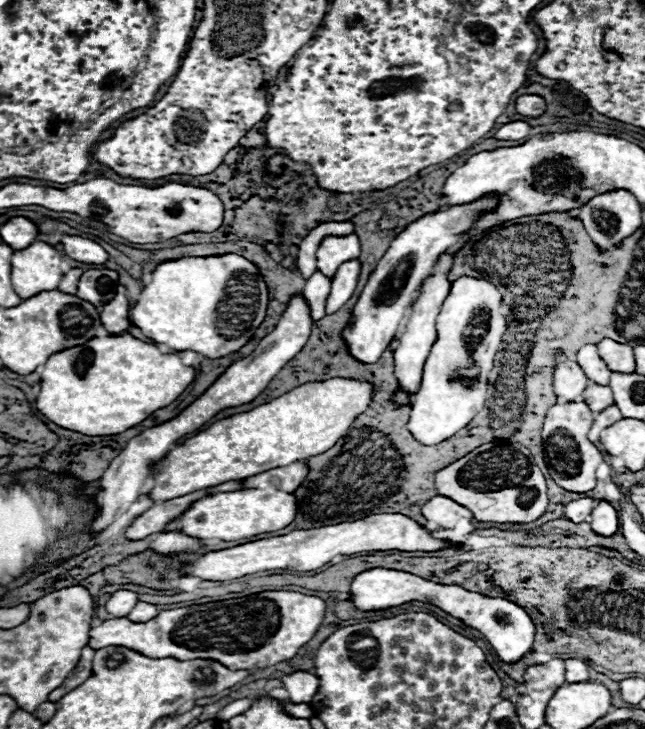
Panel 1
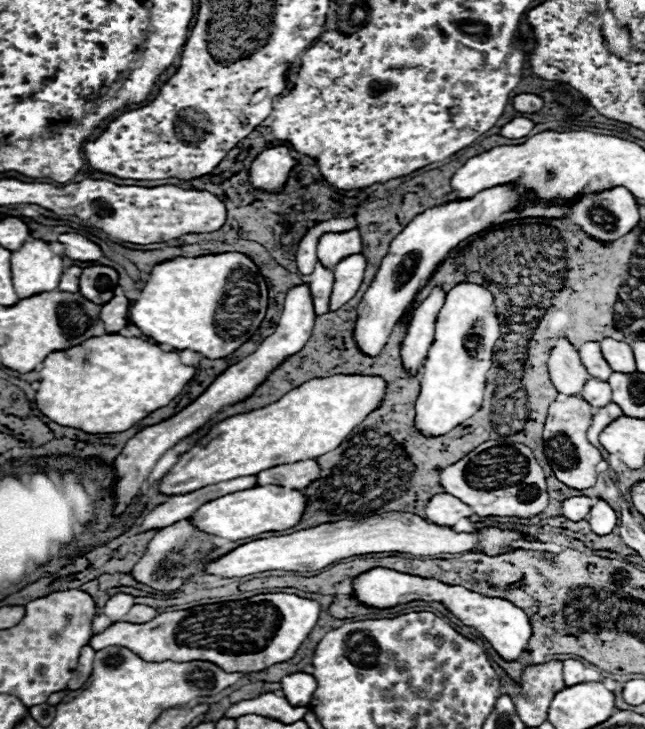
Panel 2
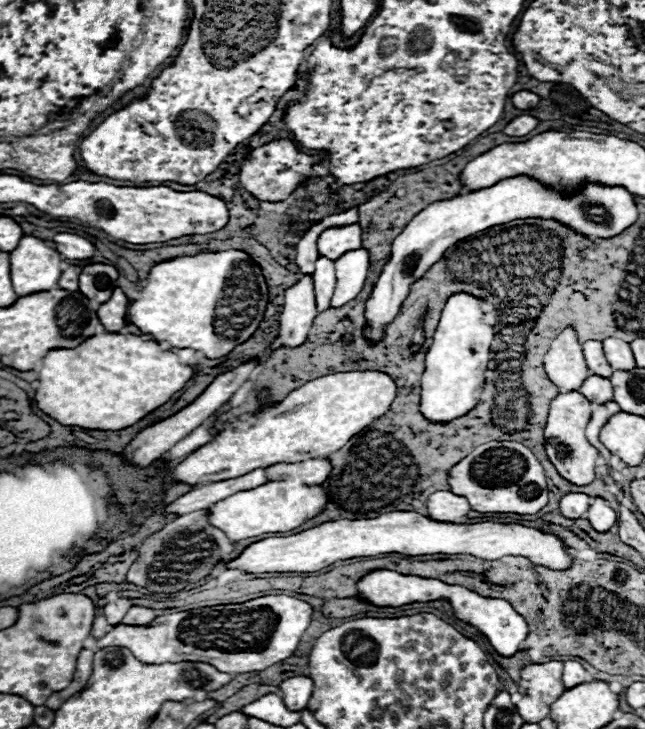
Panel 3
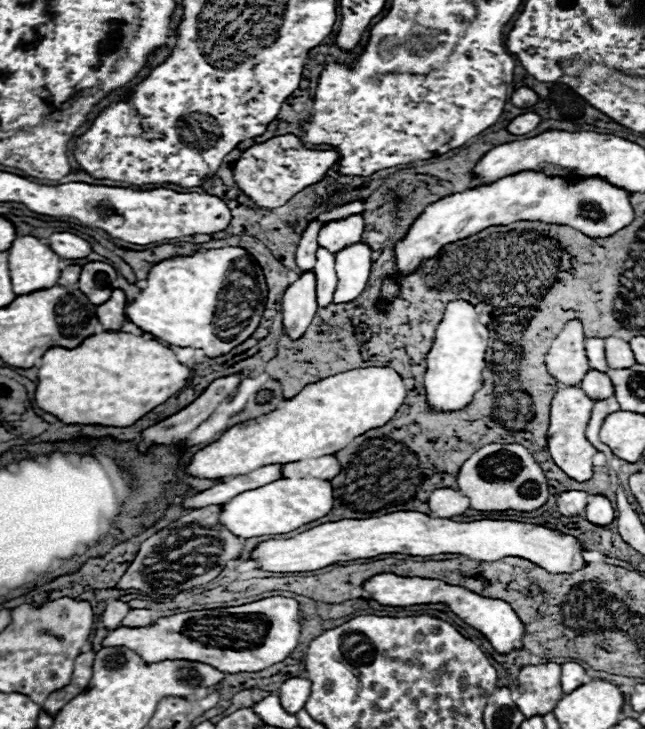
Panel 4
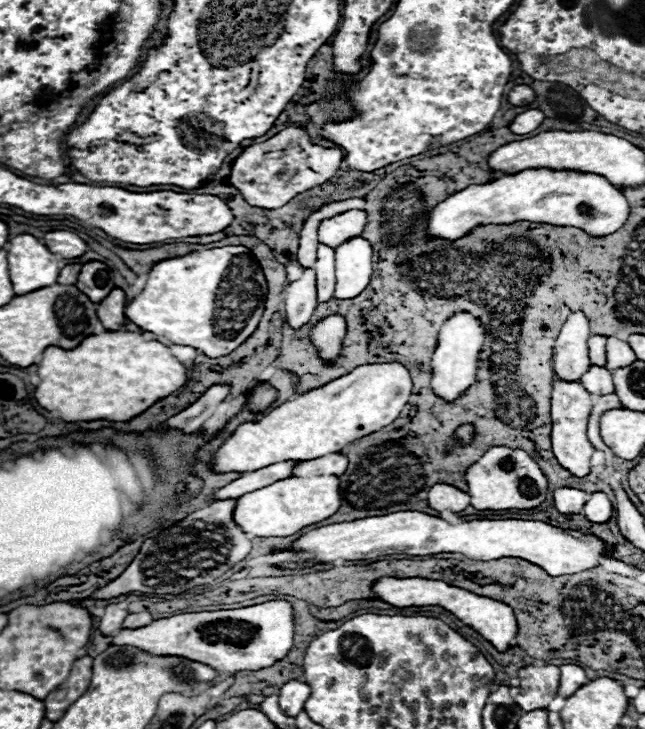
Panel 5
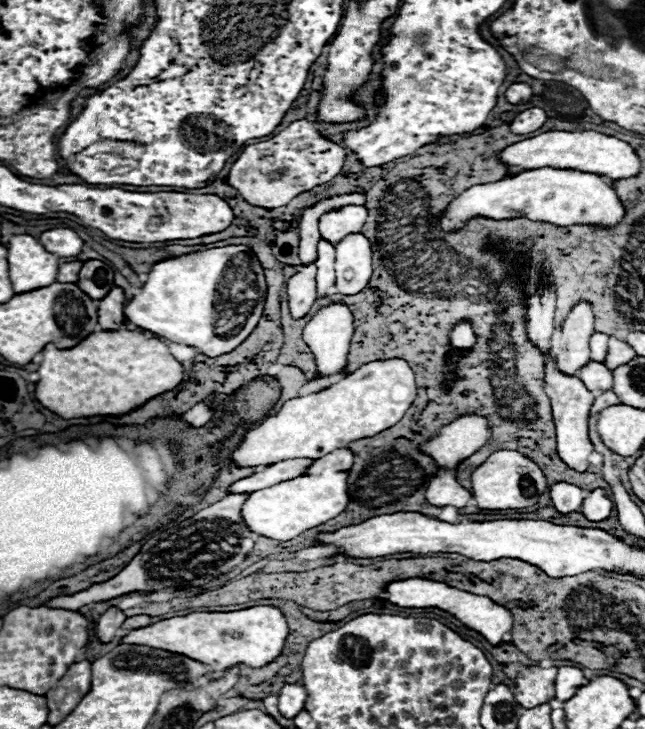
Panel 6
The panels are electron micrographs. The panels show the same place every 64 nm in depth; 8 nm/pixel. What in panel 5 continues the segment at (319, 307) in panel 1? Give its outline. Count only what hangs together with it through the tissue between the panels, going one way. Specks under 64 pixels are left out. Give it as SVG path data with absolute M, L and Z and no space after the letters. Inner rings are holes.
M320 244L318 246L318 260L314 264L316 268L316 282L318 282L318 300L330 300L334 296L336 286L336 274L334 274L334 250Z

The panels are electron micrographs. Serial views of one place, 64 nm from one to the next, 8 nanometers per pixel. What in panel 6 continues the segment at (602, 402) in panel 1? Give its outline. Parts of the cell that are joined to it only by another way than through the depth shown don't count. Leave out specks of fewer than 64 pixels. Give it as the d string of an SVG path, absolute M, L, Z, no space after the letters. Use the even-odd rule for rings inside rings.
M588 362L578 376L584 380L584 386L590 392L604 392L604 388L612 388L612 370L608 370L604 364Z

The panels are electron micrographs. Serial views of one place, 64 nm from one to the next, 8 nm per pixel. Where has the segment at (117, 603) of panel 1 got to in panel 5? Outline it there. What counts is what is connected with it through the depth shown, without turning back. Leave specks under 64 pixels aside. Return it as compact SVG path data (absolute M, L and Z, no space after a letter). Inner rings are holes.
M118 604L106 606L106 612L104 612L102 620L100 620L100 632L106 634L106 636L112 636L116 630L122 628L122 622L124 622L126 616L128 616L126 608L120 608Z

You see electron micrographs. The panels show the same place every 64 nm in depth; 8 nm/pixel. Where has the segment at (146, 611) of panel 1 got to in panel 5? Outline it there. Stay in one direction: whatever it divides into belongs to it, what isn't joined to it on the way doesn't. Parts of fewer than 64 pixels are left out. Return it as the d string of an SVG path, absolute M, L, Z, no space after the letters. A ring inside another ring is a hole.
M134 612L134 614L128 614L126 620L122 622L122 628L142 628L146 624L150 624L154 618L150 612Z

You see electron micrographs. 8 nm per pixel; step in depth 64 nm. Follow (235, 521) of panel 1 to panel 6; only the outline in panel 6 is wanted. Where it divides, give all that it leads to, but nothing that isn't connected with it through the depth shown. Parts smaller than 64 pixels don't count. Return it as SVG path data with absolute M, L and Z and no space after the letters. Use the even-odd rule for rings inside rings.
M334 472L330 476L298 476L264 490L256 490L242 504L244 522L258 536L274 540L292 540L300 532L324 524L326 520L338 516L346 508L346 478L348 472Z

